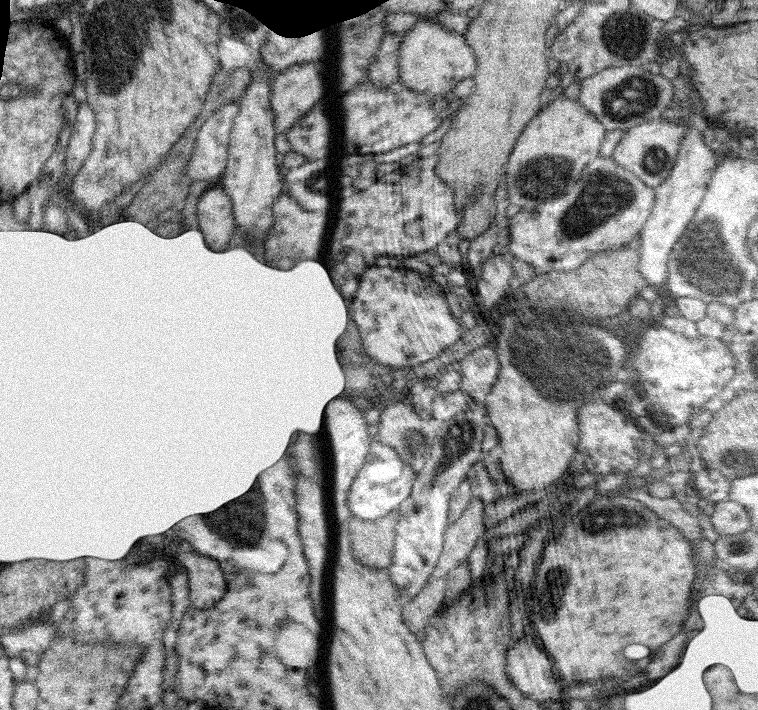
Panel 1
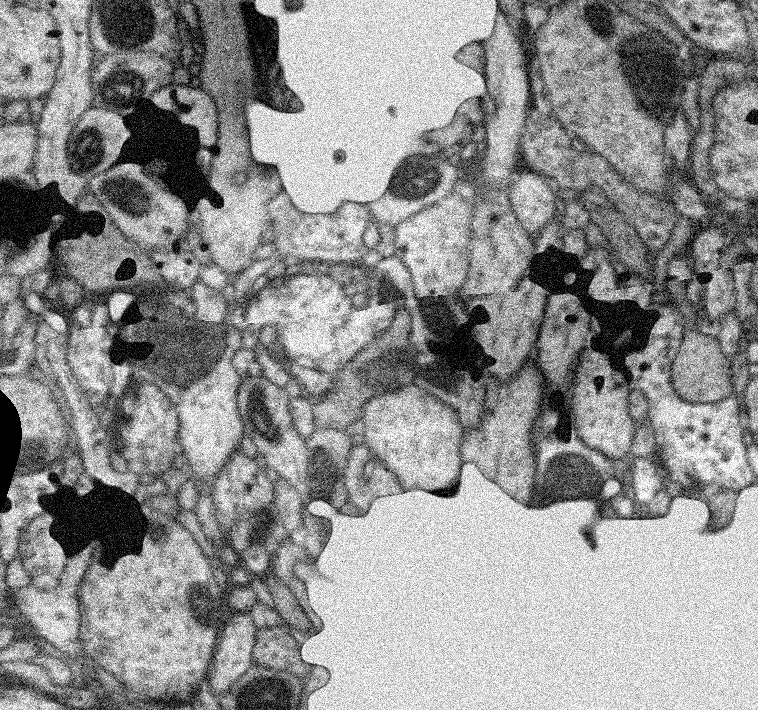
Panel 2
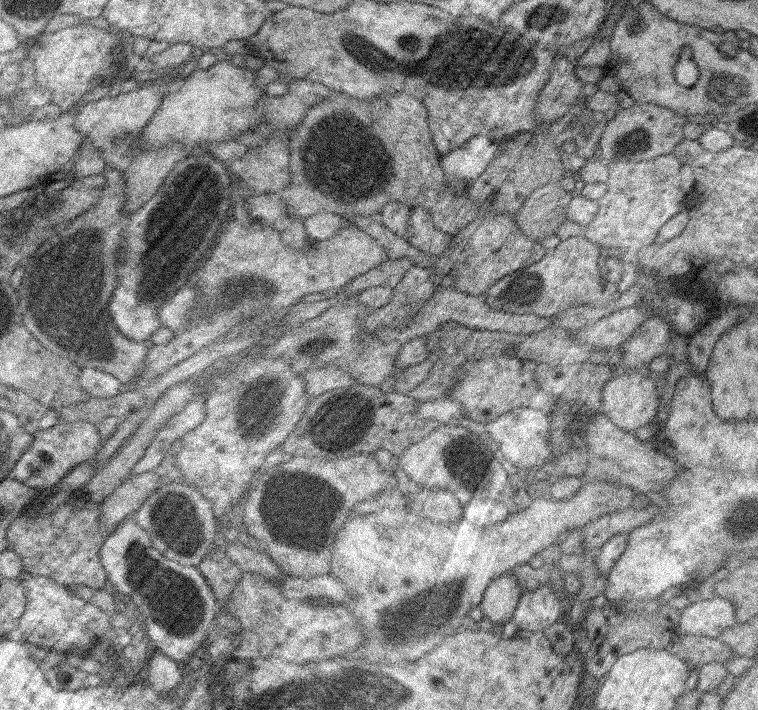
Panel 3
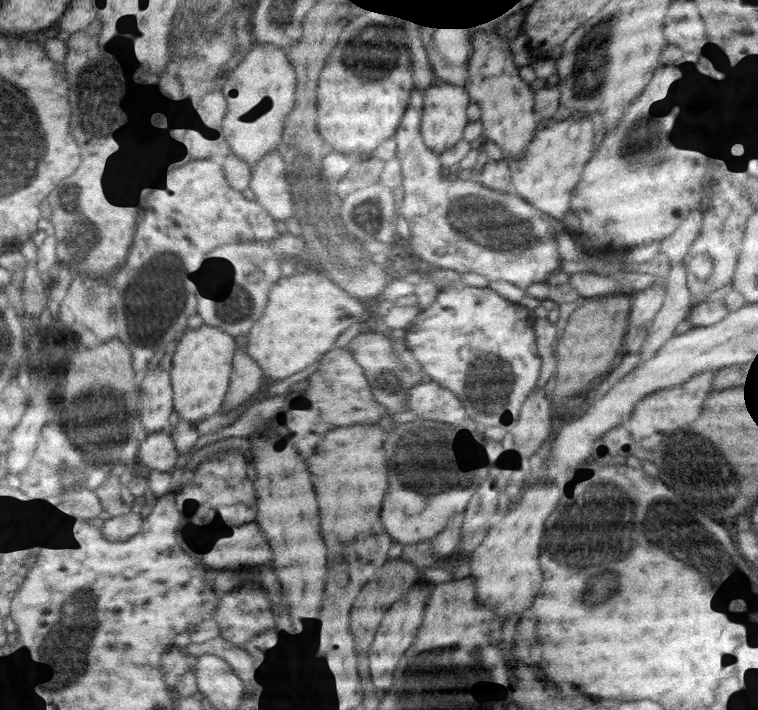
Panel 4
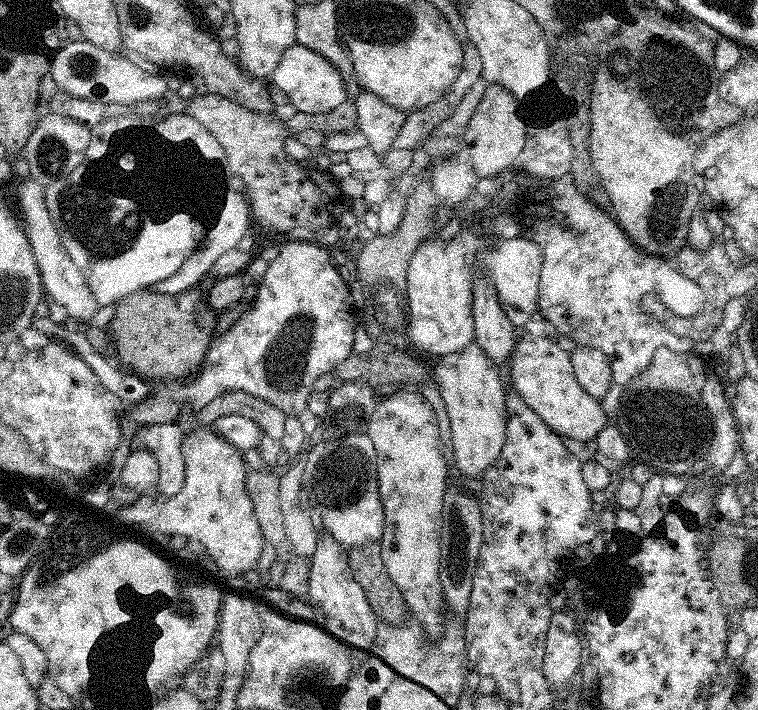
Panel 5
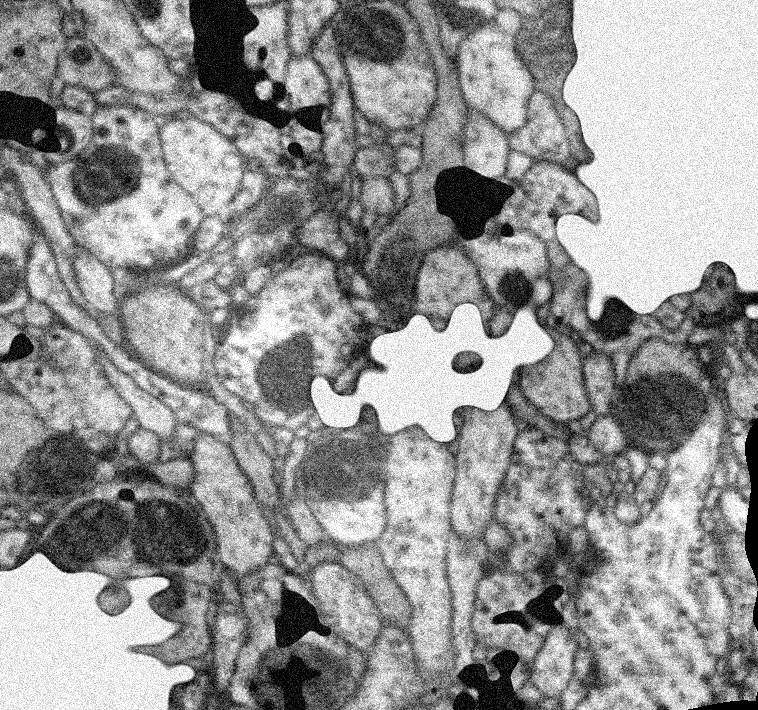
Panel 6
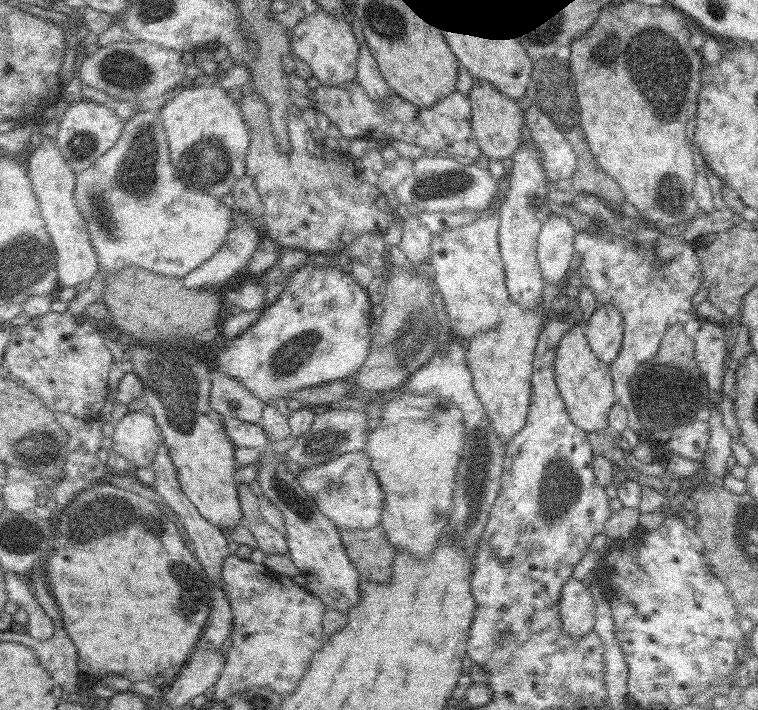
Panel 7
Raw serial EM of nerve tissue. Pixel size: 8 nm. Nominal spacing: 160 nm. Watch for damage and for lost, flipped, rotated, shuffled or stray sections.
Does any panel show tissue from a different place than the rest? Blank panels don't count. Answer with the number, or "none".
3

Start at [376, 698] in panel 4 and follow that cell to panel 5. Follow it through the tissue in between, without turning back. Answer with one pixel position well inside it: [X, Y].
[369, 565]

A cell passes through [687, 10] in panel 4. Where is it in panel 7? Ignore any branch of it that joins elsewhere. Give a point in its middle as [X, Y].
[133, 70]

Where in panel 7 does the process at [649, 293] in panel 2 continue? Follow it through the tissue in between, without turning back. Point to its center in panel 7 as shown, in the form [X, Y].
[605, 329]

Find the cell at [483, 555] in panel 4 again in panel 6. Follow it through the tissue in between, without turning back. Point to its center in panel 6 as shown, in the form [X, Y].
[226, 495]

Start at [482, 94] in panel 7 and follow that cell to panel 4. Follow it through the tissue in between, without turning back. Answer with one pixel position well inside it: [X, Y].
[266, 178]

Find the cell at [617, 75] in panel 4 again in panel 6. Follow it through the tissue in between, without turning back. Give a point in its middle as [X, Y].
[140, 66]

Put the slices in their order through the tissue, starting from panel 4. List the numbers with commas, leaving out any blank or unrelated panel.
4, 6, 5, 7, 1, 2

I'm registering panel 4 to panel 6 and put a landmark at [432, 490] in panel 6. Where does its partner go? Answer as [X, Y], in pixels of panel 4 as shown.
[331, 480]

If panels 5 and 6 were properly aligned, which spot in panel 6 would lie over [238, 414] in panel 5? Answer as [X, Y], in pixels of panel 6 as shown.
[240, 408]

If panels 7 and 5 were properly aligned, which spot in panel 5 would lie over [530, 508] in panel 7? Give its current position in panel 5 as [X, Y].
[516, 520]

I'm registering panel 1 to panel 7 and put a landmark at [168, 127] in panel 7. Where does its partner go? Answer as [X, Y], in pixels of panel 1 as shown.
[586, 149]

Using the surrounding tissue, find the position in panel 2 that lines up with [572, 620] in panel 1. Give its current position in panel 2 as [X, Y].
[182, 635]

